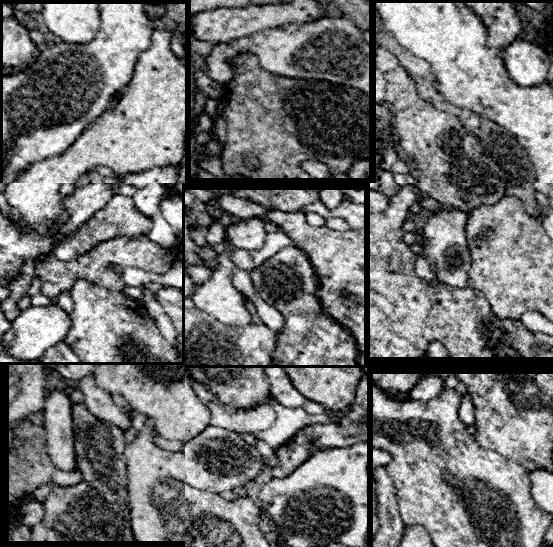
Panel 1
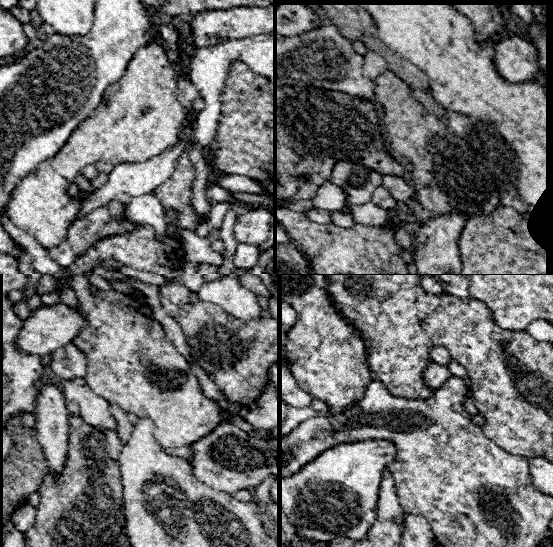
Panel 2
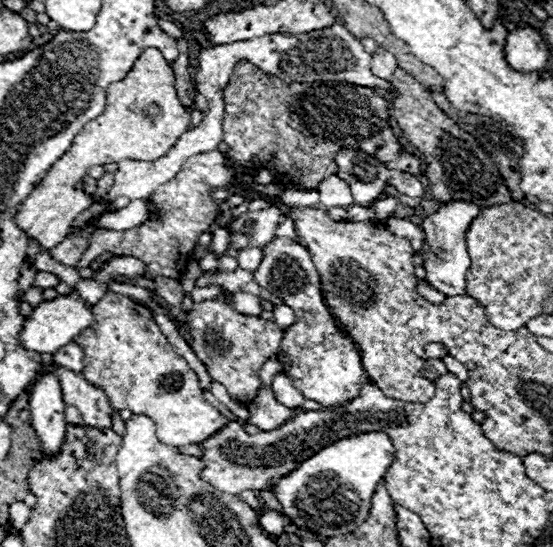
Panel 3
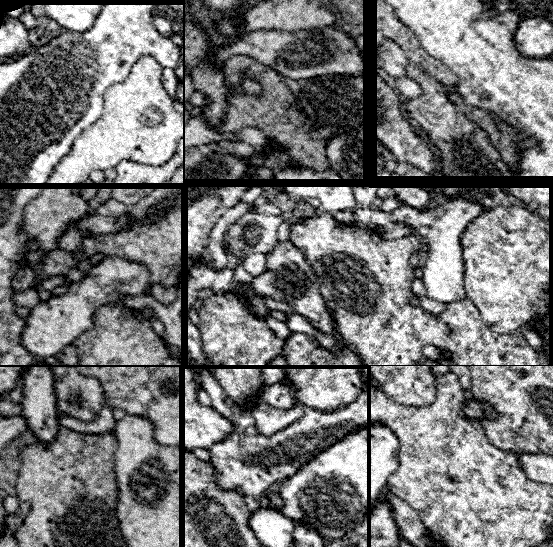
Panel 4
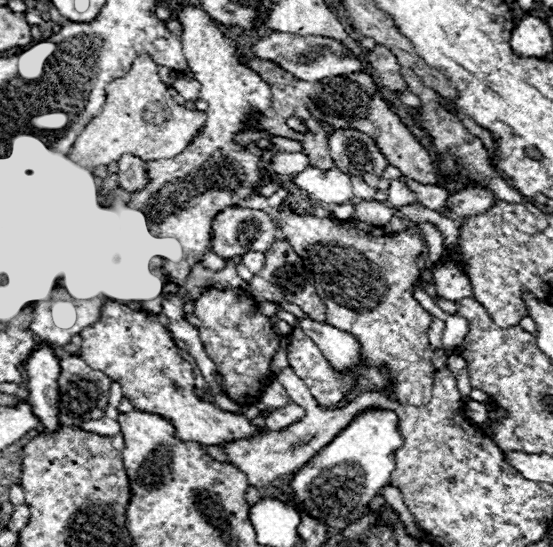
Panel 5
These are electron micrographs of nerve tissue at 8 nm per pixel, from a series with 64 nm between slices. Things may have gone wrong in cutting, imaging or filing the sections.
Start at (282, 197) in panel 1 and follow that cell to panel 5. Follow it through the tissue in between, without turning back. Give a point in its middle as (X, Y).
(352, 101)

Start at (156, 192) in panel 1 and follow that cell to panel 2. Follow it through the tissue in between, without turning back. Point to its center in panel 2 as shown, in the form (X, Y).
(147, 210)

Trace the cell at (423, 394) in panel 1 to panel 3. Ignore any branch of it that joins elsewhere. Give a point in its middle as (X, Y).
(433, 369)

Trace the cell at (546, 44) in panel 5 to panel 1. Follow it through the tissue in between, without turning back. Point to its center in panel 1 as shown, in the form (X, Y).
(527, 64)

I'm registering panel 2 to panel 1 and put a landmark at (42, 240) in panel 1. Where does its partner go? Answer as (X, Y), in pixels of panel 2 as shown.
(41, 243)

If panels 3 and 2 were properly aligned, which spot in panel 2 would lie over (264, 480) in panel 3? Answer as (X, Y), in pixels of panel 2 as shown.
(267, 480)

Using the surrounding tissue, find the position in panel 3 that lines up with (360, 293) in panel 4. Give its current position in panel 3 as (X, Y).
(357, 289)

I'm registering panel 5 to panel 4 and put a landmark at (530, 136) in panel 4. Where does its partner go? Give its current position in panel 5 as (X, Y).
(522, 143)

